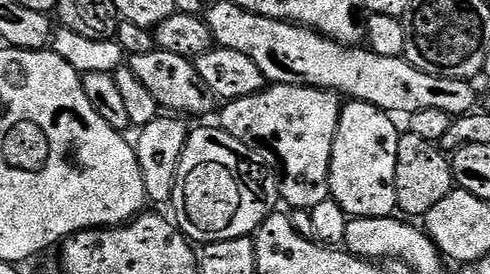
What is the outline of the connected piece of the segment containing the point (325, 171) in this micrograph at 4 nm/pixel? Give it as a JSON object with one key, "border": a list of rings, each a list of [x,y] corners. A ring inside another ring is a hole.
{"border":[[[270,85],[257,94],[225,102],[221,110],[220,129],[227,131],[239,144],[247,144],[253,153],[269,167],[277,180],[280,201],[293,210],[313,210],[315,204],[323,204],[331,195],[329,192],[329,169],[331,148],[335,144],[335,132],[343,102],[332,90],[316,90],[314,86]]]}

